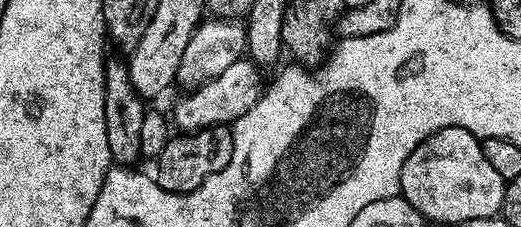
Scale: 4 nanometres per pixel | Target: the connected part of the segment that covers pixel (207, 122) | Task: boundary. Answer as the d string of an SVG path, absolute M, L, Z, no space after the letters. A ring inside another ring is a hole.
M243 58L232 62L220 78L212 78L212 82L204 82L200 87L187 91L186 96L178 100L178 105L174 108L174 124L179 133L199 132L202 128L211 128L217 124L233 125L235 120L239 120L244 114L256 106L258 97L264 91L264 80L259 65L249 58Z

